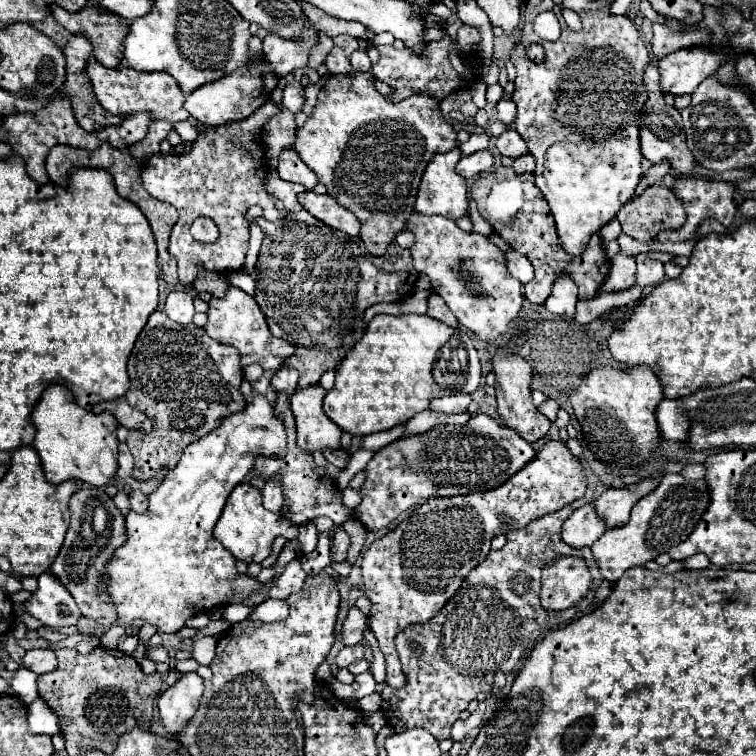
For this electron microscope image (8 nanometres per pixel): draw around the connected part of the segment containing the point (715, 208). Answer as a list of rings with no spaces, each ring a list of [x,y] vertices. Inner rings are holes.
[[[680,177],[676,179],[674,187],[672,187],[674,195],[682,201],[682,205],[686,207],[686,225],[682,225],[682,229],[678,229],[678,233],[658,233],[658,241],[664,243],[664,241],[688,241],[696,235],[696,229],[700,227],[700,223],[704,219],[716,219],[718,223],[722,223],[724,227],[728,227],[732,221],[734,221],[734,213],[736,213],[736,205],[734,205],[734,185],[732,183],[726,183],[726,181],[714,181],[714,183],[708,183],[708,181],[702,181],[702,179],[694,179],[694,177]]]

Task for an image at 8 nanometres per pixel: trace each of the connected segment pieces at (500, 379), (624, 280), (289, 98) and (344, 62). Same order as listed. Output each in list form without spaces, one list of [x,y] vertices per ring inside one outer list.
[[[496,355],[492,365],[496,373],[494,389],[496,389],[496,401],[498,401],[498,415],[502,417],[504,425],[514,429],[522,439],[526,439],[528,443],[536,443],[548,433],[550,421],[542,413],[538,413],[538,409],[532,403],[532,391],[530,391],[532,367],[528,365],[528,361],[524,361],[518,355]]]
[[[618,253],[612,259],[612,269],[610,269],[604,285],[600,287],[600,291],[604,291],[604,293],[624,291],[634,285],[636,285],[636,261],[634,261],[634,257]]]
[[[290,81],[290,83],[286,85],[282,105],[284,105],[288,111],[292,111],[292,113],[302,111],[302,105],[304,105],[304,87],[302,87],[298,81]]]
[[[334,47],[330,51],[330,55],[326,57],[326,67],[328,67],[330,75],[340,75],[340,73],[350,73],[352,71],[350,61],[346,59],[346,55],[340,47]]]

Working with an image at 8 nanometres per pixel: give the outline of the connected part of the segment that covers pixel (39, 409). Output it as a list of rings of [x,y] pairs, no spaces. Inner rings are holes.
[[[50,385],[42,395],[42,401],[34,407],[32,421],[36,427],[34,449],[40,455],[46,479],[52,485],[58,485],[68,479],[84,481],[92,487],[104,487],[116,475],[118,469],[118,439],[116,427],[118,421],[112,413],[94,415],[78,405],[70,397],[68,389],[62,385]]]

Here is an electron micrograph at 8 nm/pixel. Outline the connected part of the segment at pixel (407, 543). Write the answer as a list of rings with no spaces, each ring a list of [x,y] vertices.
[[[548,441],[536,459],[506,481],[506,485],[486,493],[428,499],[396,529],[376,539],[362,557],[362,579],[364,593],[372,603],[368,627],[386,657],[386,685],[394,689],[406,685],[394,637],[410,625],[430,621],[448,603],[470,569],[486,559],[494,535],[508,533],[512,527],[522,529],[530,521],[580,499],[584,491],[582,463],[564,443]]]

